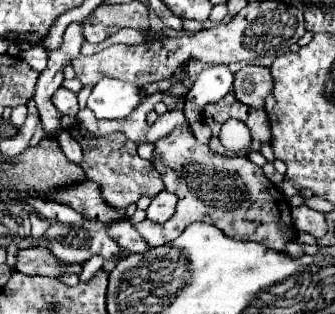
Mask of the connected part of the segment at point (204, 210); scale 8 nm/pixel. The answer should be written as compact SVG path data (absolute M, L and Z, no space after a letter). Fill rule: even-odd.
M175 128L167 138L155 142L151 162L163 174L165 190L177 194L179 204L175 214L163 224L149 219L135 224L149 246L161 246L175 240L193 222L213 224L235 240L255 240L279 252L285 252L285 242L295 236L289 202L249 158L219 156L211 152L209 146L199 144L189 128ZM159 148L167 148L165 158Z

